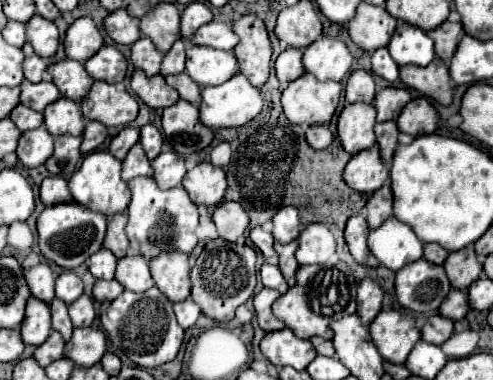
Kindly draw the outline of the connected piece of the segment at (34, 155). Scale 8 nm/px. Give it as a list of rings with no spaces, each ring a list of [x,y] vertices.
[[[42,125],[38,129],[20,135],[16,155],[26,167],[40,167],[52,157],[52,149],[54,149],[54,137]]]

